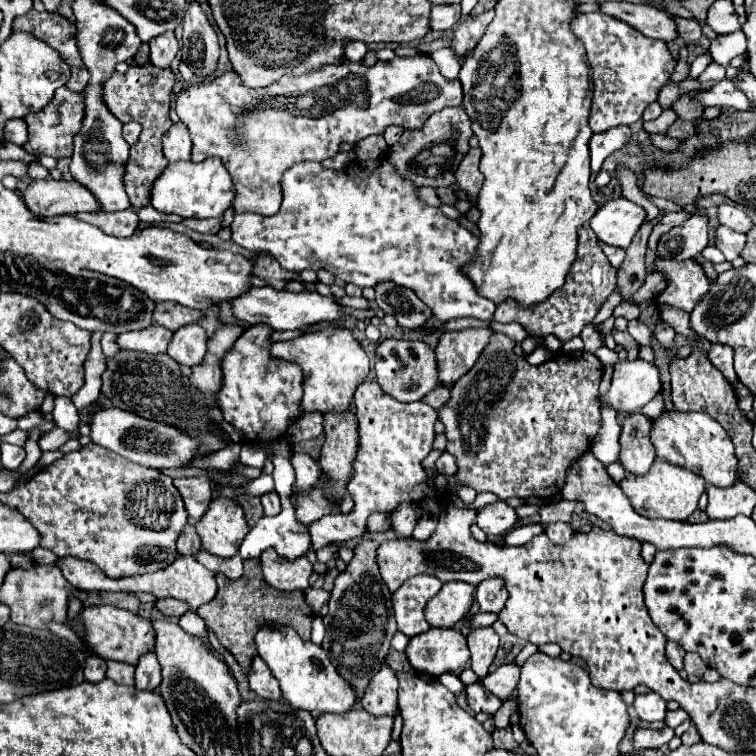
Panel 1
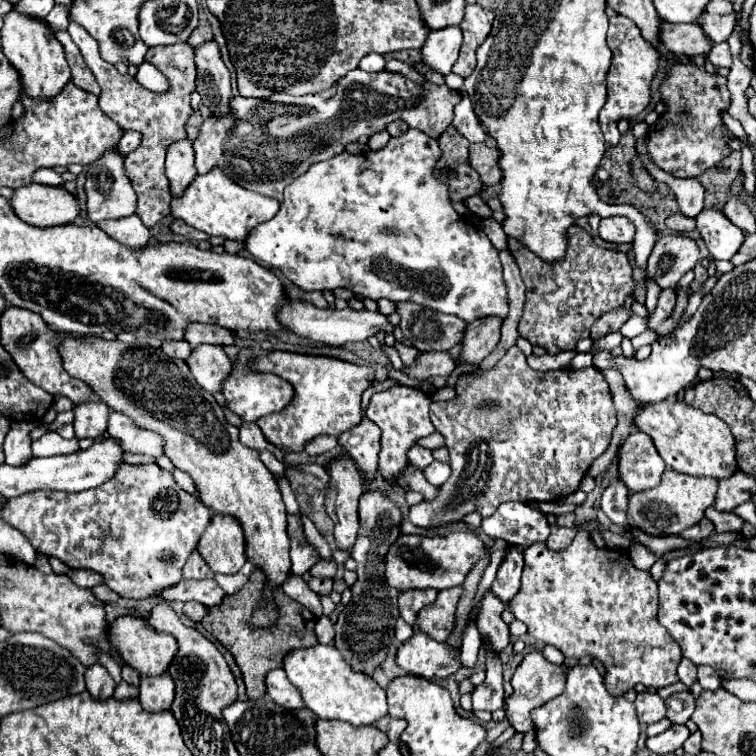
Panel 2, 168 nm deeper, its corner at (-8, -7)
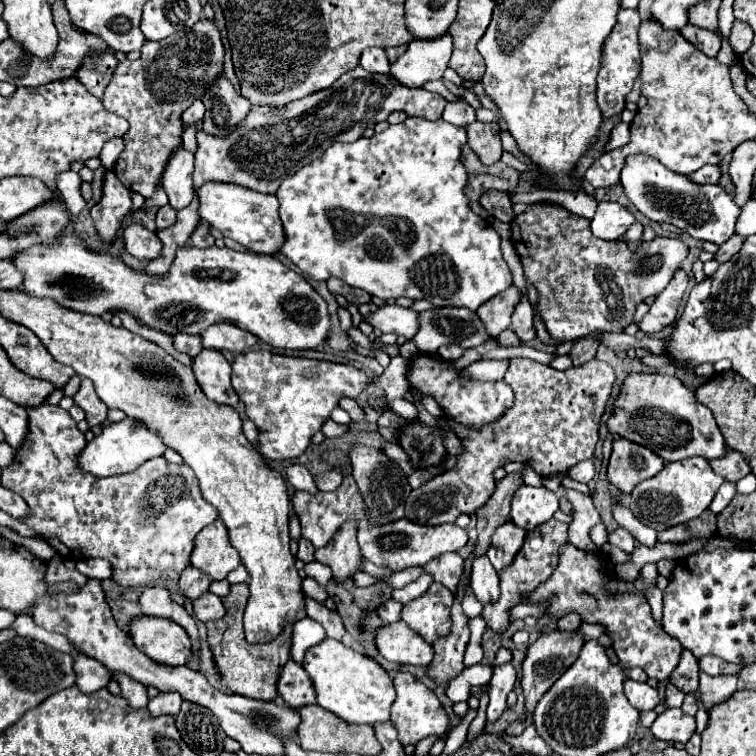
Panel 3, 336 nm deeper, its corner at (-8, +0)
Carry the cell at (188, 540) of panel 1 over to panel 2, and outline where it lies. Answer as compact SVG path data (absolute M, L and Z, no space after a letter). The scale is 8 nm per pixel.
M194 550L188 558L188 562L182 568L182 578L184 580L204 580L210 574L208 564L200 558L200 554Z

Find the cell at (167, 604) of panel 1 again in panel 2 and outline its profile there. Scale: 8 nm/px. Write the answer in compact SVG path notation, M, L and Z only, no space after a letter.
M186 602L186 604L184 604L184 614L186 614L190 620L200 622L200 620L208 614L208 610L206 610L204 604L200 604L200 602Z

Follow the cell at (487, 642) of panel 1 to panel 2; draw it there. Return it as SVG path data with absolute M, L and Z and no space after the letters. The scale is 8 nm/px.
M488 590L480 602L480 612L476 616L478 630L488 636L488 640L496 652L506 648L510 642L508 624L500 618L502 610L504 610L504 602L496 600L496 596L492 596L492 590Z

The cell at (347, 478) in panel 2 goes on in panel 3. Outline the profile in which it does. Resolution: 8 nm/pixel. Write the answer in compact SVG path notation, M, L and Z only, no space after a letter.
M346 521L338 533L330 539L328 545L322 549L316 549L316 561L328 565L334 573L334 579L344 583L352 579L352 575L358 571L358 565L362 563L362 555L356 543L356 521Z

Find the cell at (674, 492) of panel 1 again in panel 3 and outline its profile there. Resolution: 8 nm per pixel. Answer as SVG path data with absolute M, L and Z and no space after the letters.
M692 457L688 461L666 463L666 467L658 475L634 487L634 491L630 493L628 507L644 525L652 527L654 531L664 531L668 527L686 523L698 517L704 509L708 509L722 483L724 479L712 471L710 463L704 461L704 457Z

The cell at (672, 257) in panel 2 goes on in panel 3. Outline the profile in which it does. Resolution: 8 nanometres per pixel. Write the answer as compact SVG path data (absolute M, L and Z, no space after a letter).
M534 205L526 213L516 215L510 223L512 245L522 261L524 277L538 291L538 315L550 337L556 343L576 341L594 329L606 333L620 333L628 323L636 307L650 295L658 295L672 279L676 269L688 257L688 245L676 237L656 237L648 243L640 243L638 251L630 251L624 241L596 239L590 231L590 223L584 217L570 213L560 205Z

